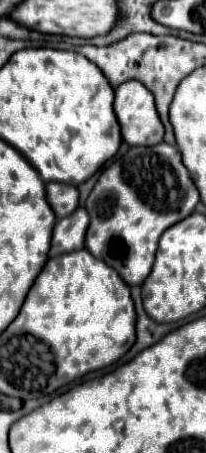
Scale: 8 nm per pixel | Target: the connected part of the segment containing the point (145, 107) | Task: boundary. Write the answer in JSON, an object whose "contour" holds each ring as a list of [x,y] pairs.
{"contour":[[[129,80],[115,90],[115,114],[123,140],[129,146],[155,146],[163,142],[165,128],[157,114],[155,96],[139,80]]]}

